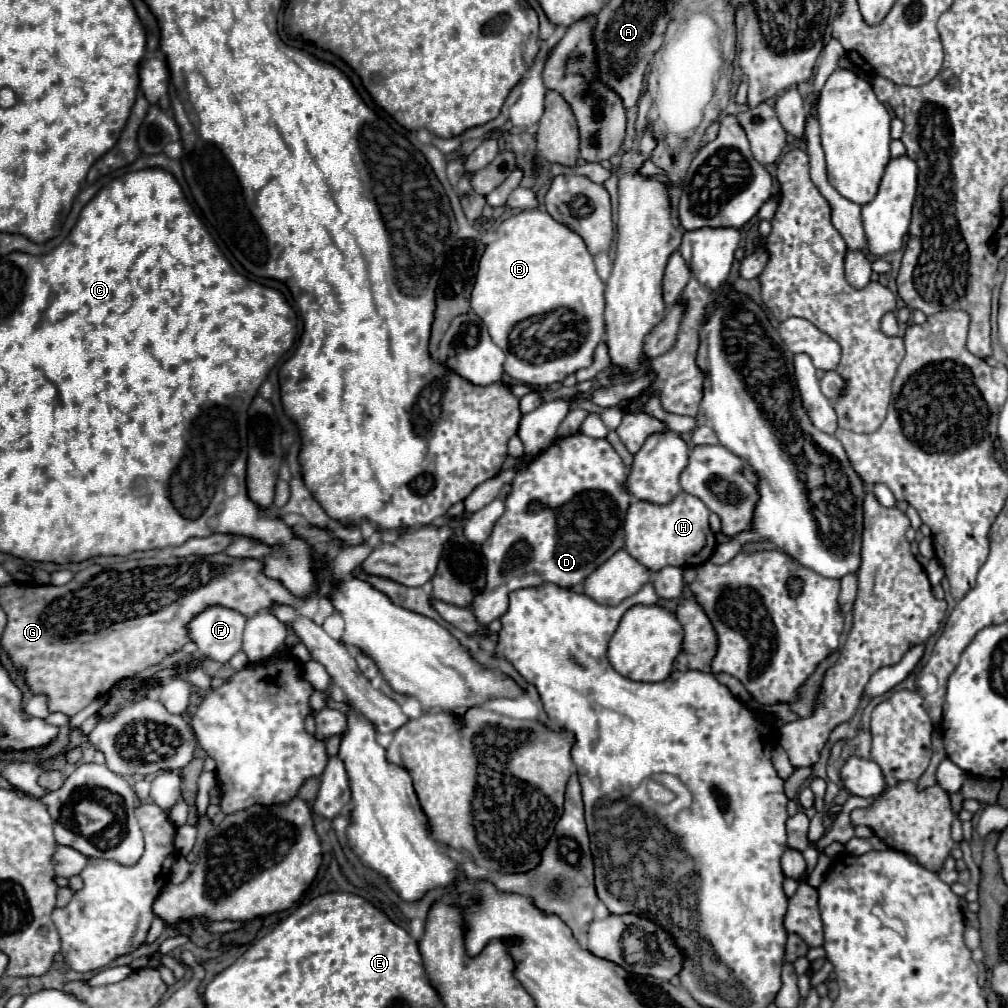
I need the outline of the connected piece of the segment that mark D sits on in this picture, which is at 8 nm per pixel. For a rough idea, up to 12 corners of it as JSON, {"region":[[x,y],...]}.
{"region":[[607,440],[517,470],[481,546],[489,624],[509,594],[573,588],[623,548],[631,494]]}

